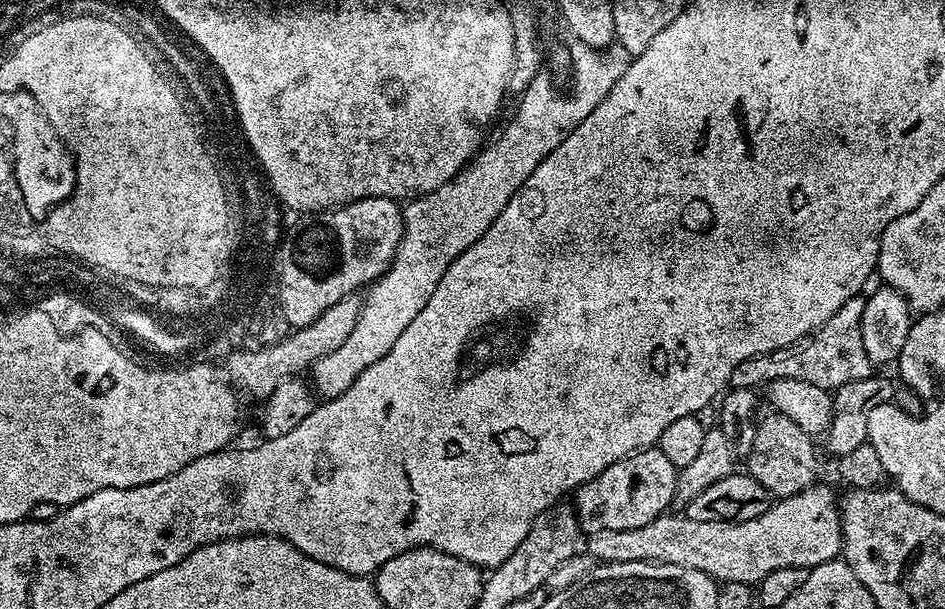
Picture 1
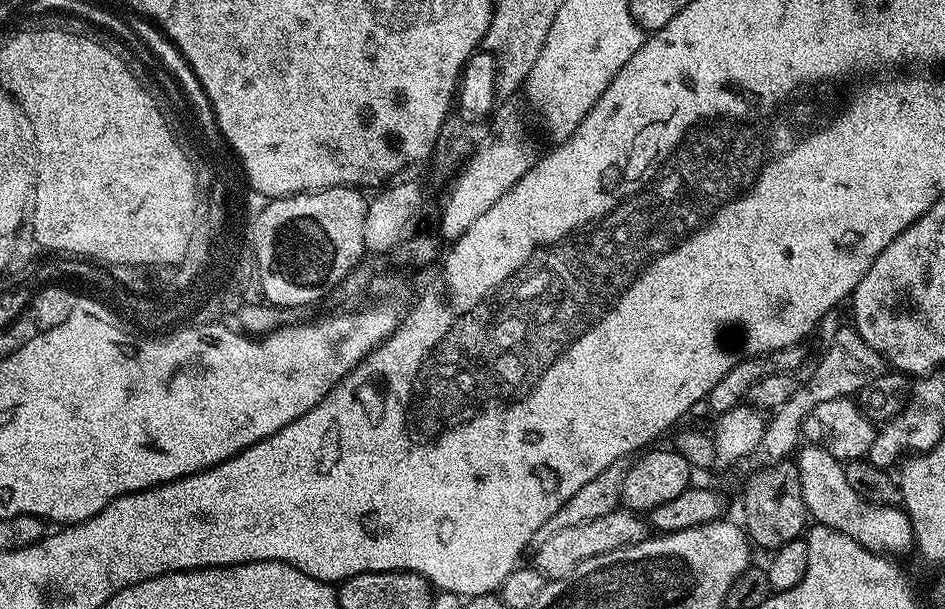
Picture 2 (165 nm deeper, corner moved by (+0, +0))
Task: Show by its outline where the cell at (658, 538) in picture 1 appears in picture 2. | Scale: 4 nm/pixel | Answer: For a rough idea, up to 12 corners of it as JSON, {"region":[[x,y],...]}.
{"region":[[617,510],[551,532],[534,567],[566,578],[598,554],[646,539],[645,521]]}

